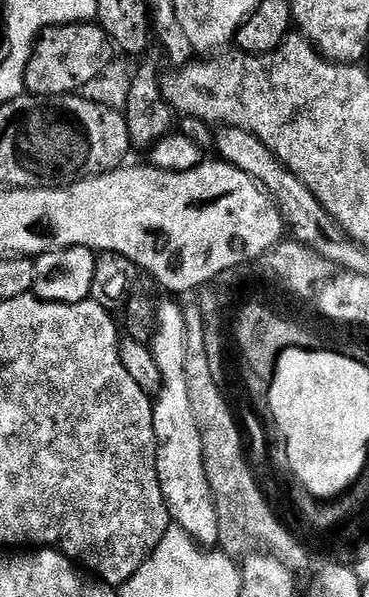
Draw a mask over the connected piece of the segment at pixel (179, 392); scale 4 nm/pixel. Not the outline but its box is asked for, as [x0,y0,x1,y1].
[152,303,220,549]

